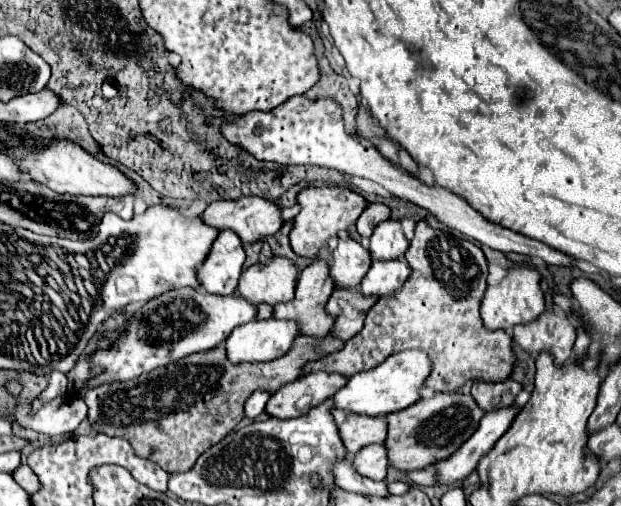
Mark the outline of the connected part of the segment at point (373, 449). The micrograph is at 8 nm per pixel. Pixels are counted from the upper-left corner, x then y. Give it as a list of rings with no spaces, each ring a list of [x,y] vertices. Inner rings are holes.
[[[370,444],[364,446],[360,452],[354,454],[354,468],[366,478],[372,480],[384,480],[388,470],[388,458],[384,444]]]

